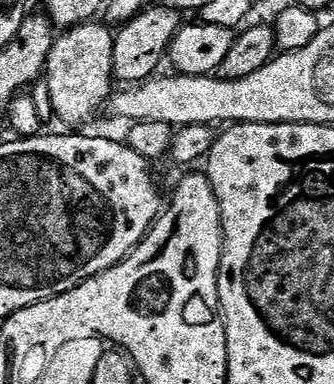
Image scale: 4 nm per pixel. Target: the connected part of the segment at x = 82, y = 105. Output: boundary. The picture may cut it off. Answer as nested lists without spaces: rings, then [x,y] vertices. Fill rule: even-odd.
[[[86,22],[61,33],[47,58],[44,76],[48,78],[50,100],[57,116],[70,128],[81,127],[78,125],[90,121],[112,94],[115,35],[107,25],[104,27],[98,23]]]

